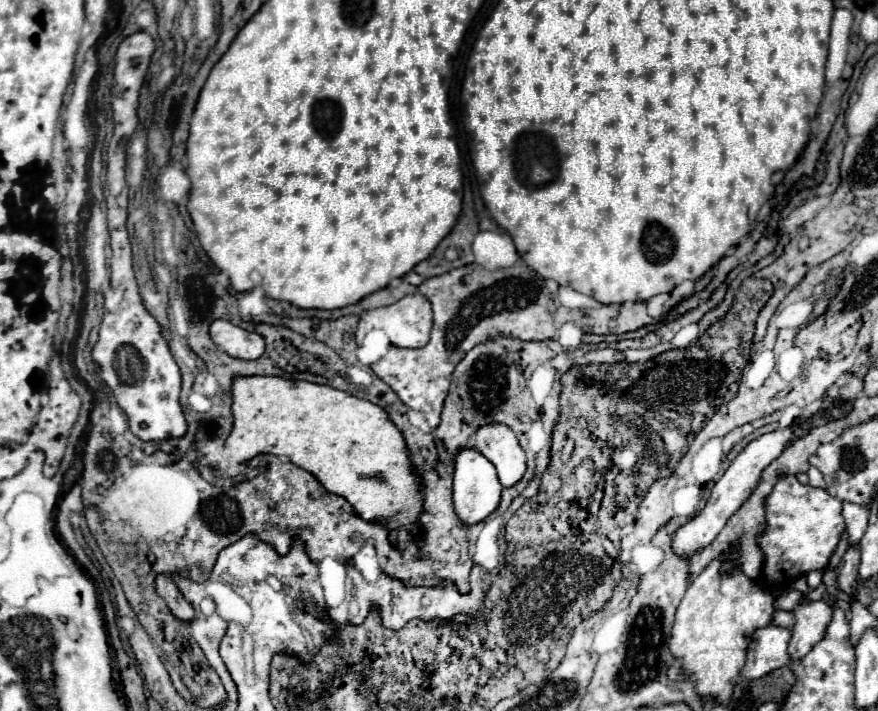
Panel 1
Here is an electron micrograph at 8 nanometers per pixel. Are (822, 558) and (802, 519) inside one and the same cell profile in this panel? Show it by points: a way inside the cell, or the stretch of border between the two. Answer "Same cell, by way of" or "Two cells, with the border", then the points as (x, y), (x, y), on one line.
Same cell, by way of (811, 554), (801, 520)

